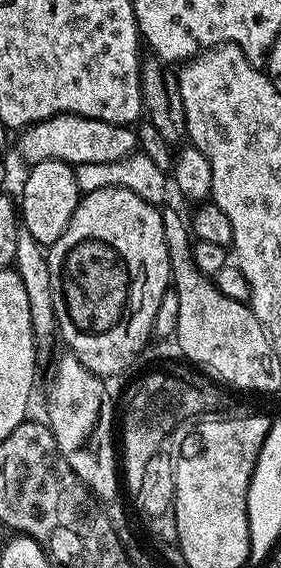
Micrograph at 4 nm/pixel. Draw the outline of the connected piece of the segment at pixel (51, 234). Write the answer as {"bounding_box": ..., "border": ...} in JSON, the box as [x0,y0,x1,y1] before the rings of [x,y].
{"bounding_box":[18,159,82,249],"border":[[[51,159],[31,164],[27,170],[24,188],[18,194],[20,221],[22,227],[30,231],[34,241],[47,249],[58,241],[58,237],[62,237],[62,233],[66,233],[66,225],[70,225],[70,217],[74,217],[74,209],[80,204],[82,192],[71,163]]]}

